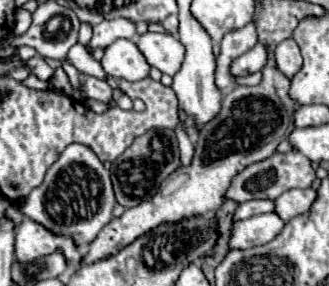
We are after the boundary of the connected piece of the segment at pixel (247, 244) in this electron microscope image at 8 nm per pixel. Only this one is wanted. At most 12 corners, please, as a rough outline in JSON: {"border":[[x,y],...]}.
{"border":[[274,212],[234,224],[230,248],[244,250],[272,242],[282,232]]}

